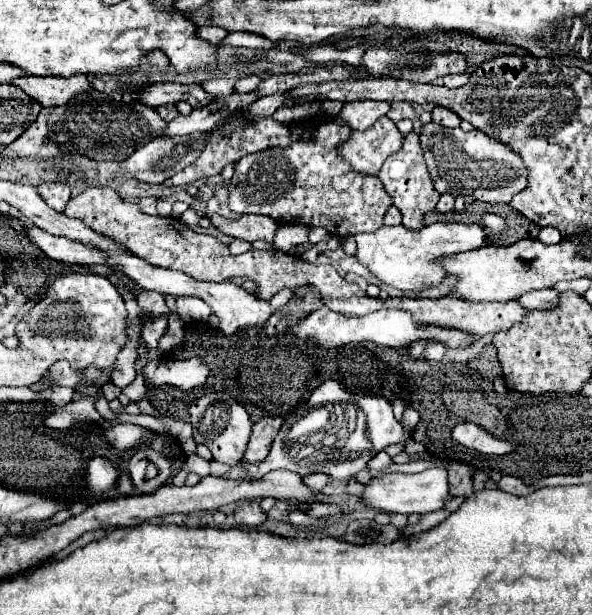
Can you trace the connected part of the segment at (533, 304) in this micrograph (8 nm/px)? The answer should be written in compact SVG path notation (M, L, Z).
M546 288L546 290L536 290L536 292L528 292L524 296L520 296L520 304L528 310L548 310L552 306L556 306L556 302L560 300L560 292Z

